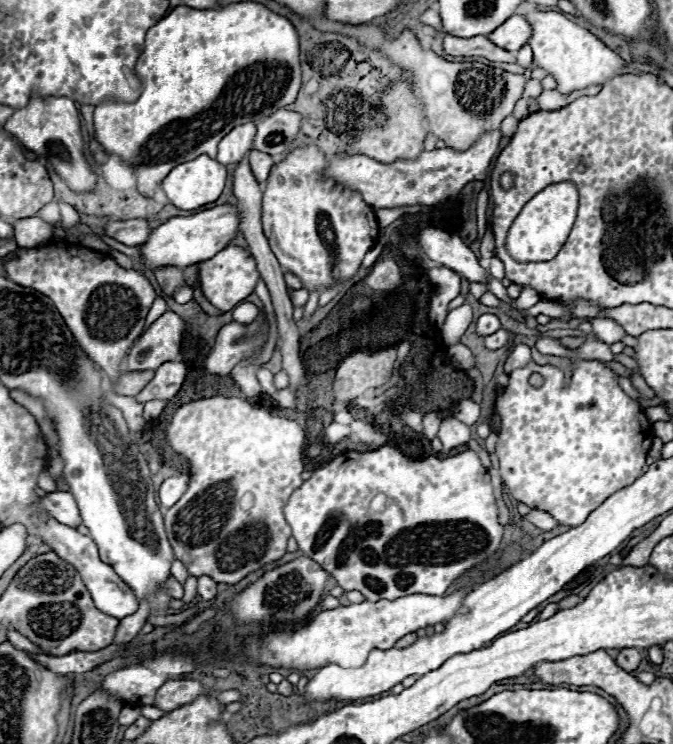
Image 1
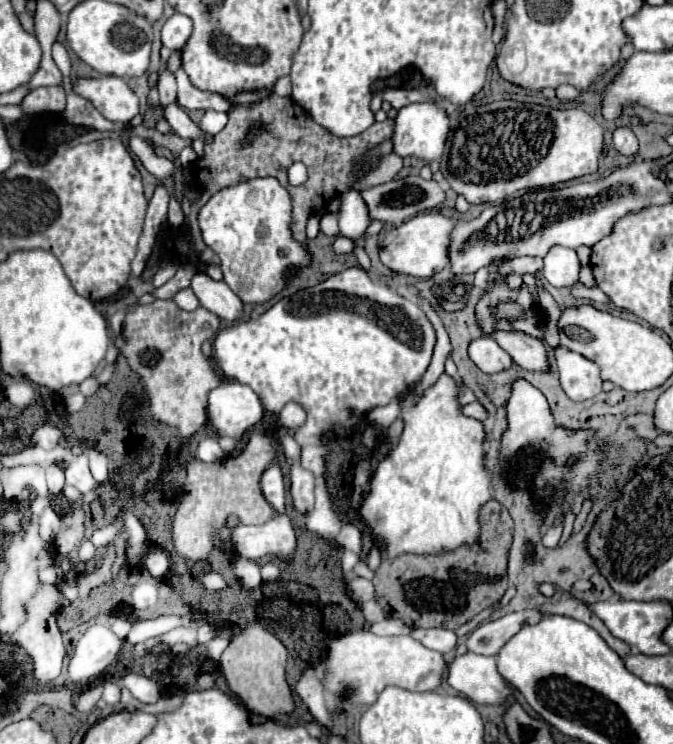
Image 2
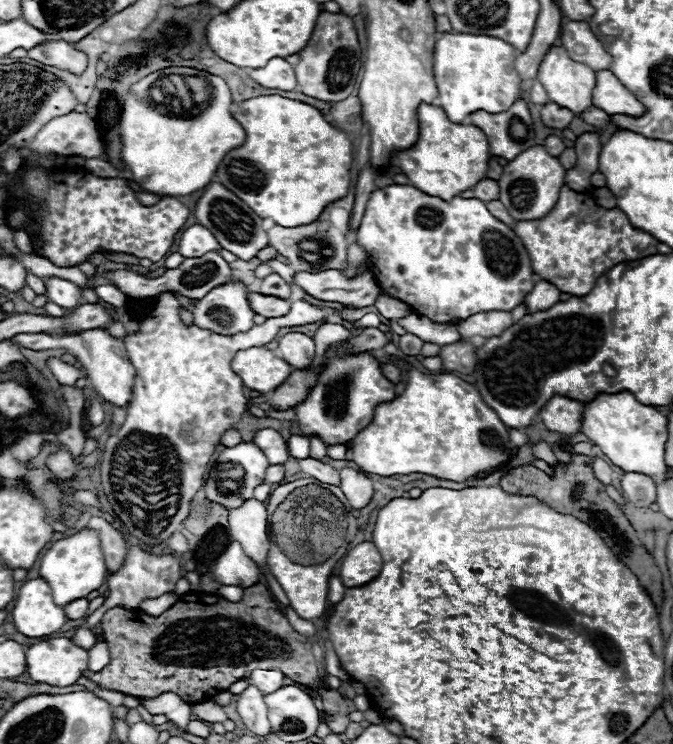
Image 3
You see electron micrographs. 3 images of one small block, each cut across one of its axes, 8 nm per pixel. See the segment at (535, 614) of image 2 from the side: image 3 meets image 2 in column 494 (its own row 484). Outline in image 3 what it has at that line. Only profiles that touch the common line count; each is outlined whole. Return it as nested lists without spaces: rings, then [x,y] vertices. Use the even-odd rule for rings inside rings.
[[[626,472],[620,480],[620,486],[624,498],[636,508],[646,508],[656,500],[656,484],[652,478],[646,478],[644,474]]]

